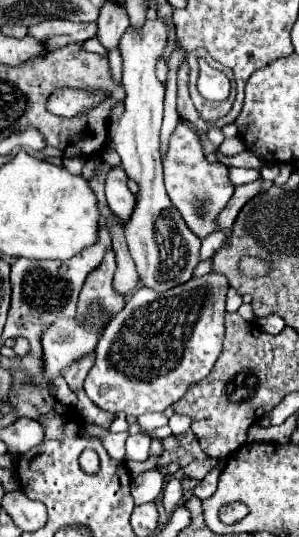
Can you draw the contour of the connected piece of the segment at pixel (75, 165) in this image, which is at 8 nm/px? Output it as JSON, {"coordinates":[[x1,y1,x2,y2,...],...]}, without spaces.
{"coordinates":[[66,158,63,160,63,166,72,174,72,175,81,175,82,169,86,163,85,158]]}

